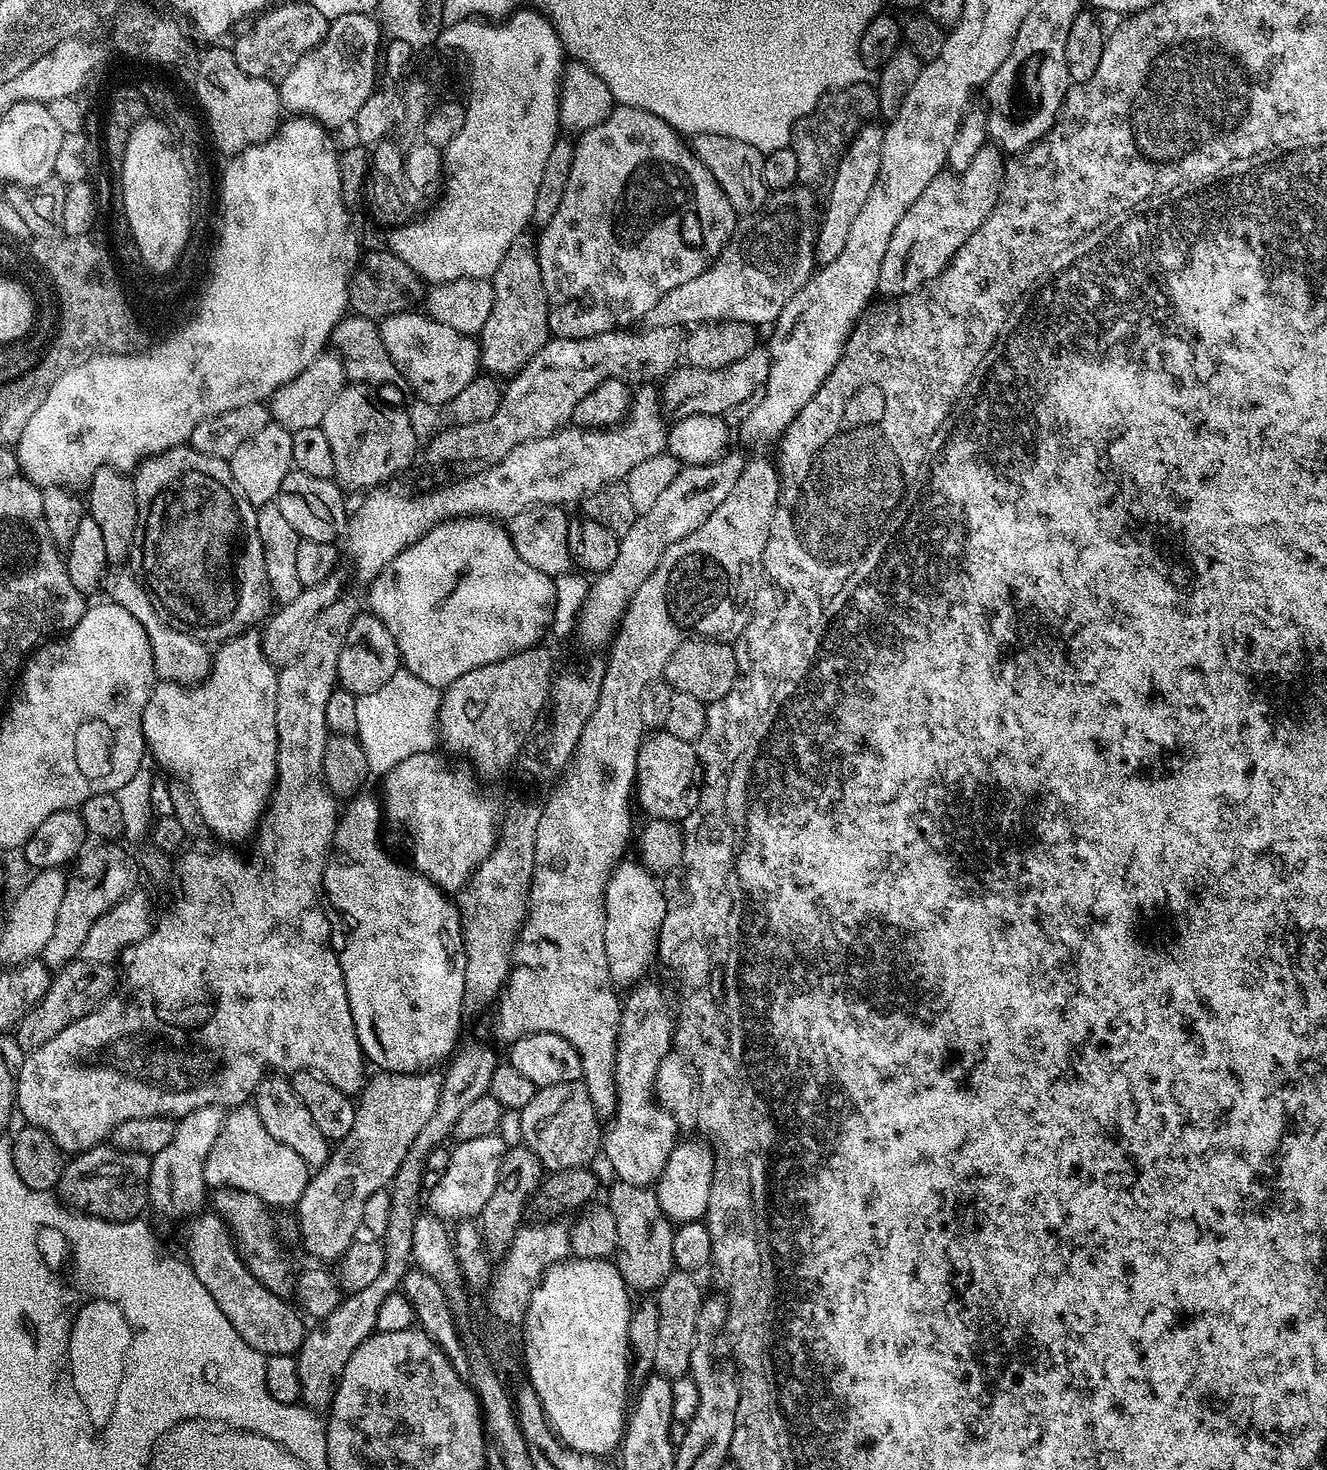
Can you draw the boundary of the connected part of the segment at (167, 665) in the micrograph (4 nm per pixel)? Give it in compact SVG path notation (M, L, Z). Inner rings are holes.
M135 575L120 576L112 584L111 603L122 606L122 610L130 610L134 618L146 630L152 642L152 650L156 657L156 675L161 681L169 684L182 684L185 686L199 686L207 680L212 670L213 657L210 648L205 641L188 635L187 632L179 632L169 628L156 614L156 606L148 594L148 589ZM209 648L209 652L208 652Z

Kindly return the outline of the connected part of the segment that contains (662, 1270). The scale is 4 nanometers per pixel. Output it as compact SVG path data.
M613 1183L612 1193L606 1196L606 1203L612 1208L614 1222L618 1225L618 1242L614 1263L620 1277L633 1293L655 1293L674 1270L672 1263L673 1221L662 1210L655 1191L633 1184Z

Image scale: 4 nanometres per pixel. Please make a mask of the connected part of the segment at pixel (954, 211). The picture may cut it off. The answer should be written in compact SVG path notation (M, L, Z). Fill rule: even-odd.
M985 146L978 150L961 176L936 176L906 210L906 214L902 214L902 222L894 226L894 234L890 234L890 242L882 258L878 285L881 293L907 294L931 280L948 264L962 242L966 242L966 238L970 238L970 234L974 234L974 230L978 230L978 226L982 226L984 219L995 210L1006 176L1001 149L996 148Z

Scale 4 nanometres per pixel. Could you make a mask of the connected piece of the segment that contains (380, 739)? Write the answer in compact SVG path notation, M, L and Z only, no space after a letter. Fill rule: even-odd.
M397 674L378 690L356 696L358 706L358 743L366 754L369 773L386 774L419 752L431 753L438 740L441 693L414 676Z

